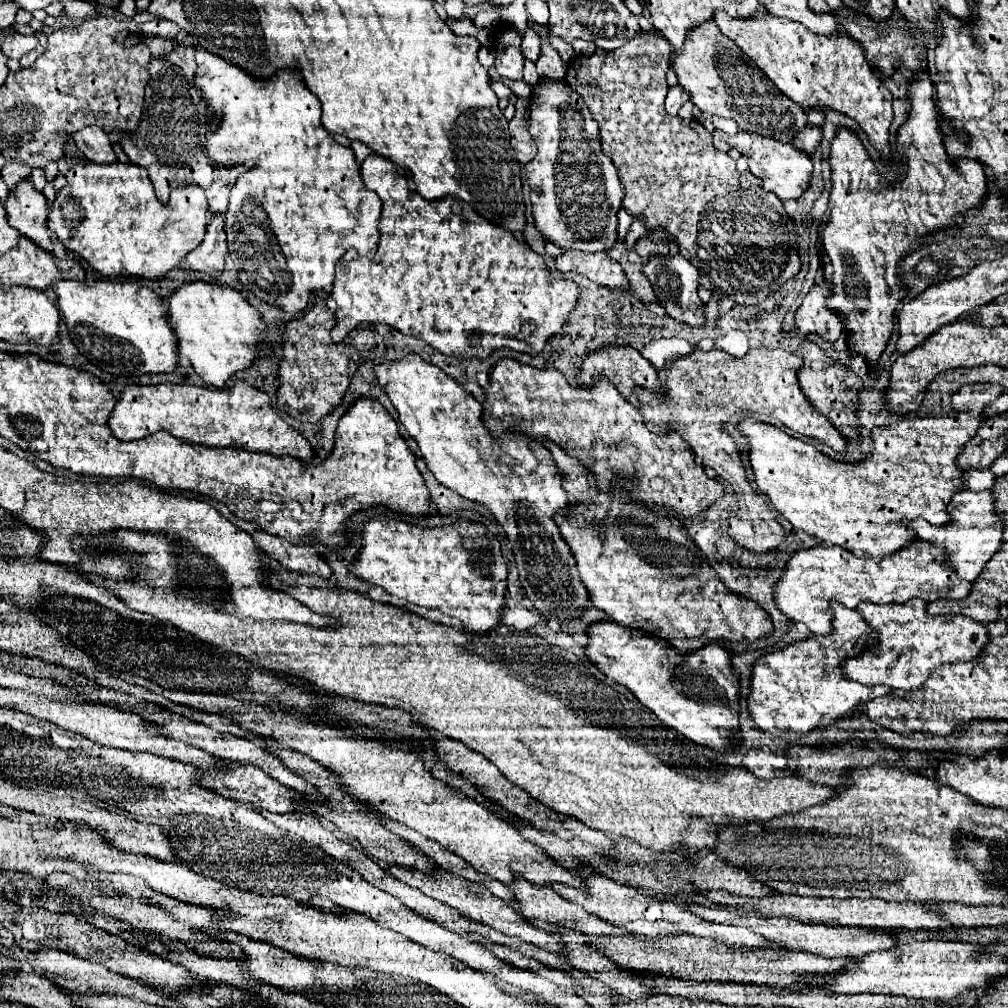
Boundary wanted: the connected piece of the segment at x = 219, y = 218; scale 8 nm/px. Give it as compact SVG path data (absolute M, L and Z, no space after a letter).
M215 213L207 225L205 239L197 249L193 249L185 257L187 265L181 265L181 267L201 271L209 277L217 277L217 273L223 271L225 255L227 255L227 239L223 229L223 213Z

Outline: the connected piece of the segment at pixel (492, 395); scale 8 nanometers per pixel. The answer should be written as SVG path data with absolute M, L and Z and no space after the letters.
M503 357L497 361L497 365L489 373L489 389L485 391L487 403L483 403L483 423L485 427L493 433L499 435L501 431L513 429L513 431L523 431L529 437L535 437L539 441L551 439L567 453L573 453L583 461L583 465L595 473L597 487L605 489L609 487L615 477L635 477L639 483L635 483L633 495L645 503L645 505L657 505L659 509L665 509L667 513L657 513L663 517L699 517L707 505L711 505L723 491L725 487L717 481L705 475L703 467L695 463L691 449L687 449L687 443L673 431L669 429L663 435L651 433L637 411L635 405L631 405L613 385L607 381L607 377L595 377L595 383L591 387L581 387L581 385L569 385L565 375L557 369L537 369L525 363L519 363L515 359Z

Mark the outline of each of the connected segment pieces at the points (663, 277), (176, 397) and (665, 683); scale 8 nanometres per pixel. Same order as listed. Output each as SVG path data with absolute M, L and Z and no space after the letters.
M651 255L647 259L647 263L643 263L641 271L647 275L647 279L653 285L655 295L659 297L659 301L663 301L667 315L671 315L673 319L687 323L687 321L699 321L699 317L703 317L703 303L697 297L697 287L699 287L699 269L695 265L691 265L691 261L687 261L683 255Z
M235 381L233 387L209 389L197 385L139 385L131 383L121 393L111 417L109 429L121 441L143 439L155 431L169 431L173 437L201 443L209 447L241 447L273 455L293 455L301 461L313 459L313 449L305 435L285 423L269 403L269 397L245 381Z
M595 621L587 627L589 645L585 647L585 655L589 661L605 673L615 683L627 687L647 709L651 709L665 727L671 727L685 735L687 739L707 745L713 751L721 753L731 743L731 735L739 729L739 683L737 673L731 669L729 653L721 645L703 645L693 651L675 649L669 641L657 635L649 635L641 629L623 627L615 621Z

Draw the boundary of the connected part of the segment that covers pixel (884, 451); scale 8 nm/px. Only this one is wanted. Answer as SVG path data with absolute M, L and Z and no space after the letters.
M971 383L963 385L959 391L951 395L953 415L927 417L917 423L900 421L895 426L876 427L873 433L872 453L861 461L845 463L835 461L829 455L817 451L811 443L805 443L799 437L785 433L783 429L757 421L753 417L745 417L737 423L737 431L749 441L749 461L755 473L757 487L771 499L773 507L799 531L805 531L811 537L817 537L825 545L839 545L853 555L863 557L885 557L887 553L895 553L895 549L903 549L907 541L913 541L915 535L903 529L901 519L919 519L923 517L929 523L943 525L947 523L945 505L953 497L953 493L963 489L961 471L955 465L957 453L973 437L973 433L983 425L981 411L987 403L991 403L1003 389L991 383Z

